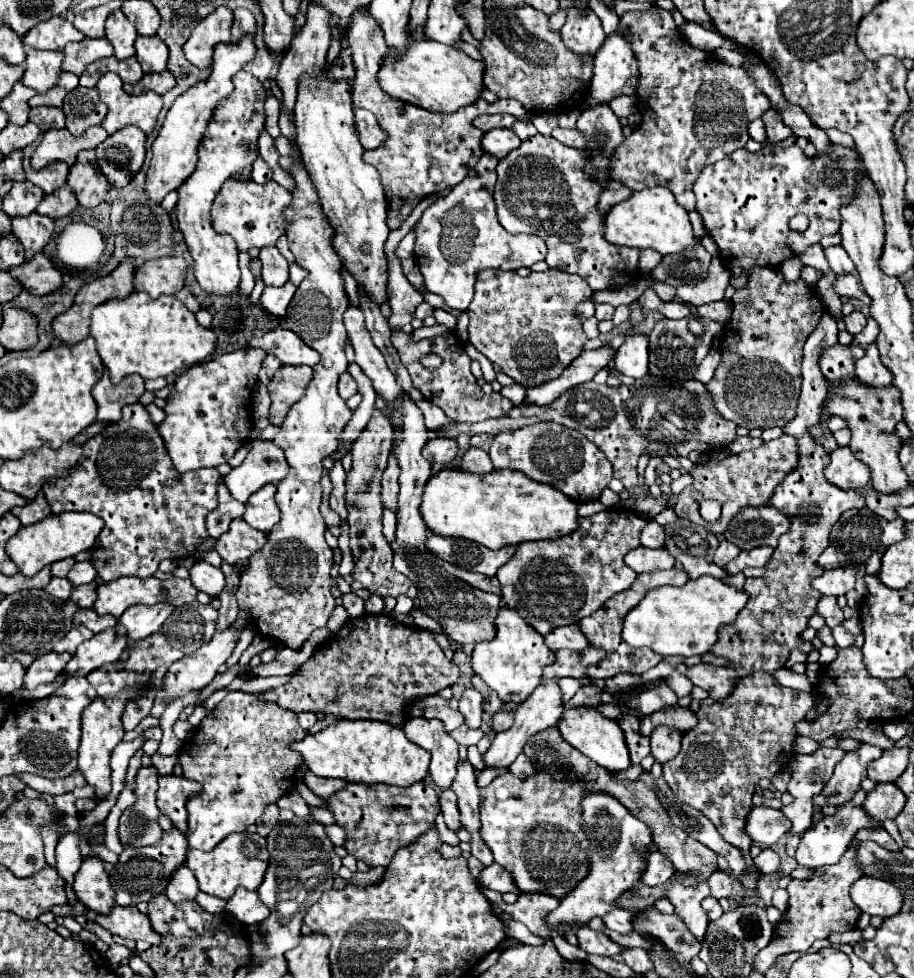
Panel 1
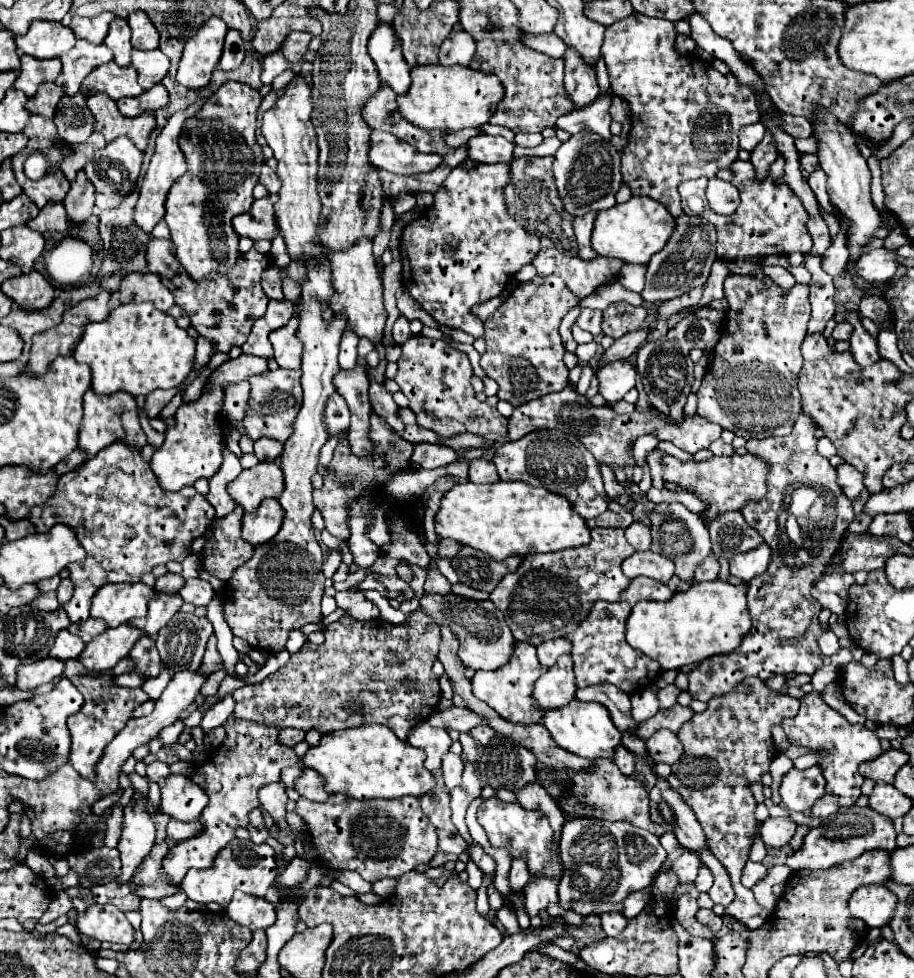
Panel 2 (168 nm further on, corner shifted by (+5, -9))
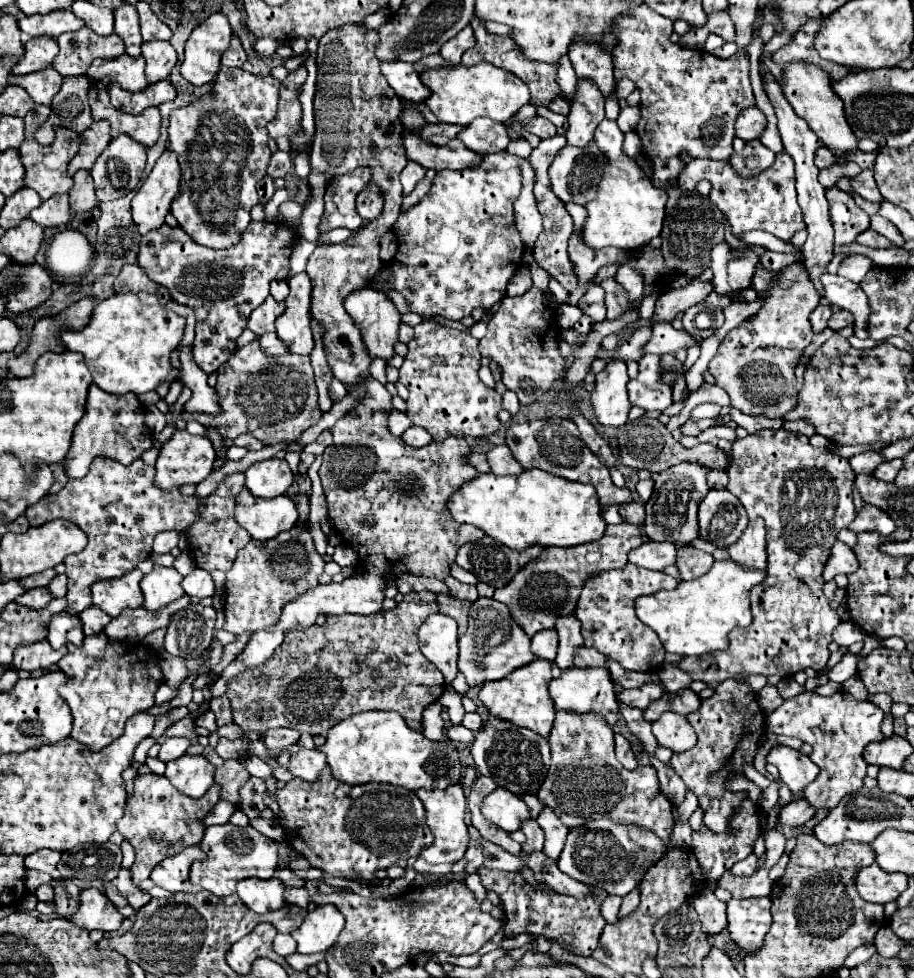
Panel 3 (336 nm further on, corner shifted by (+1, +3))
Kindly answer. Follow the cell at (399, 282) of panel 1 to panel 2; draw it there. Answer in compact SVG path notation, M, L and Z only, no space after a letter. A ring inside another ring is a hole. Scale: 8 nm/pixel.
M400 316L400 318L394 322L394 328L392 328L394 344L404 344L410 336L412 336L412 332L410 332L410 322L408 322L408 318Z

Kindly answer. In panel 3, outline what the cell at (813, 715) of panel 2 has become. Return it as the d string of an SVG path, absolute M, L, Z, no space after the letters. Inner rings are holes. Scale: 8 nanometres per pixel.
M840 690L832 696L818 696L814 692L802 692L794 700L786 700L778 710L768 714L766 730L782 736L794 736L812 746L810 760L820 768L818 780L804 790L804 798L816 810L832 810L846 794L852 794L864 786L866 762L862 750L866 744L884 740L880 724L884 712L872 702L858 702L848 692Z

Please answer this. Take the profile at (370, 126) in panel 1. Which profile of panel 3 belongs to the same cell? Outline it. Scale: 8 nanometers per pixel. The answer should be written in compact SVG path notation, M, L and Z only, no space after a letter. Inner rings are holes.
M402 132L400 144L408 160L434 170L442 170L442 168L458 170L466 166L476 166L482 160L482 156L470 152L470 148L466 148L458 138L450 140L450 144L446 146L436 146L430 144L428 140L422 140L422 136L418 136L416 132Z

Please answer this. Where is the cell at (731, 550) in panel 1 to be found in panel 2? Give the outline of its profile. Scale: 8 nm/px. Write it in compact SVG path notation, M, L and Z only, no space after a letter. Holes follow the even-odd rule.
M708 556L706 560L702 560L702 564L698 564L698 568L694 570L694 582L704 582L704 580L714 580L718 578L720 572L720 564L714 556Z

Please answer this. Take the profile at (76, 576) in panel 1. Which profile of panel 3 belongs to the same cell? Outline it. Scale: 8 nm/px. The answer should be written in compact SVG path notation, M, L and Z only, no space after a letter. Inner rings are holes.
M58 574L50 584L48 584L50 592L56 596L56 598L64 598L66 592L68 592L68 578L64 574Z

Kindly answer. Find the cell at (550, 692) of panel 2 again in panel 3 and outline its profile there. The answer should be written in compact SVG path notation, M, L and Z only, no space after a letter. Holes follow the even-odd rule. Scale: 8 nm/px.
M574 616L558 618L556 632L560 636L560 644L558 644L558 654L556 654L554 664L564 672L566 668L574 666L574 656L576 656L578 648L582 648L584 640L580 634L580 624Z

